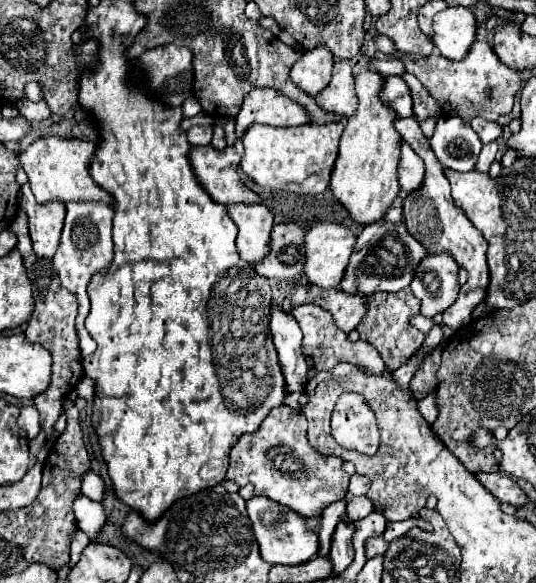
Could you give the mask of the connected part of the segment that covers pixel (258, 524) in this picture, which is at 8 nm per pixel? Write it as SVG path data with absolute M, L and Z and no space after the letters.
M251 497L247 501L247 513L253 523L253 533L259 543L261 557L271 565L299 565L317 555L319 539L317 531L309 531L303 517L293 513L291 509L281 507L267 497Z

